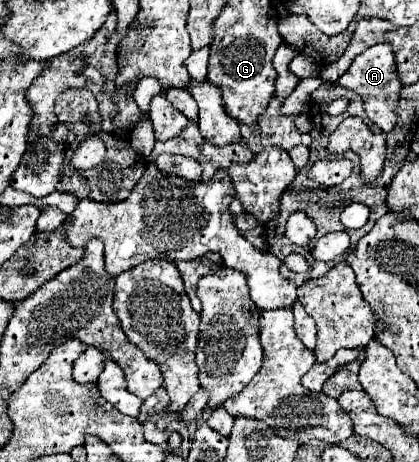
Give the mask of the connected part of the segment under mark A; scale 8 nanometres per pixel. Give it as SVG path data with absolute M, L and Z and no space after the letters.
M375 44L371 48L367 48L365 52L361 52L351 68L337 80L339 86L351 88L355 92L361 94L363 102L365 102L365 112L367 116L385 132L393 132L395 124L397 124L397 106L399 106L399 94L403 90L403 82L399 78L399 70L395 68L395 52L391 48L391 44Z

